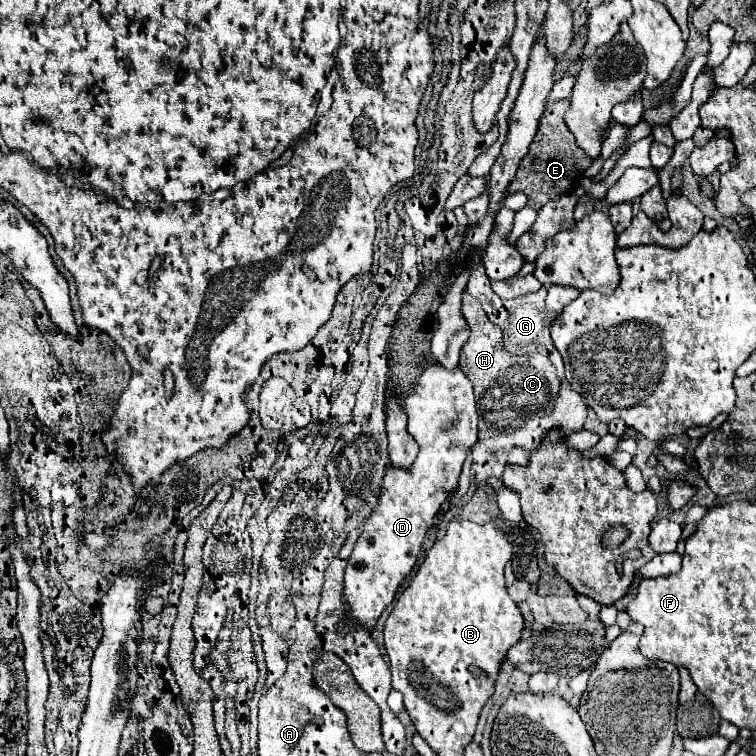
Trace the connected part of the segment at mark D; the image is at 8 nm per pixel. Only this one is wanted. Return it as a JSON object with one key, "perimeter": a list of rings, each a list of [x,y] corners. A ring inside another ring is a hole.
{"perimeter":[[[441,365],[427,367],[423,371],[423,375],[417,379],[413,391],[403,399],[403,407],[409,415],[409,433],[419,443],[419,453],[417,453],[413,465],[407,469],[387,465],[385,477],[381,483],[379,503],[377,503],[375,511],[359,527],[361,535],[355,541],[355,547],[353,547],[353,553],[349,557],[349,565],[345,567],[345,577],[343,577],[345,587],[343,587],[341,603],[345,607],[345,615],[337,623],[339,633],[357,631],[357,625],[363,627],[365,631],[371,631],[375,627],[379,615],[393,601],[401,583],[411,575],[411,571],[417,563],[419,551],[421,551],[423,537],[425,537],[427,529],[433,525],[435,515],[441,509],[441,505],[445,503],[445,499],[455,491],[463,461],[465,461],[469,449],[477,443],[479,415],[477,415],[475,397],[473,397],[473,385],[467,379],[467,375],[461,373],[459,367],[453,371],[447,371]]]}

